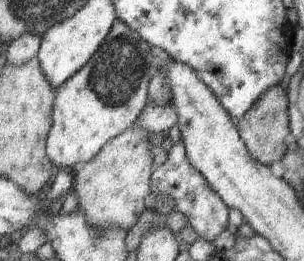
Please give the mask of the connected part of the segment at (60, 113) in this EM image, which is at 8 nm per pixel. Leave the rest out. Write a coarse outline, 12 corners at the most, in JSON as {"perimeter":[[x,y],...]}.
{"perimeter":[[117,19],[56,89],[45,149],[89,162],[134,126],[156,70]]}

